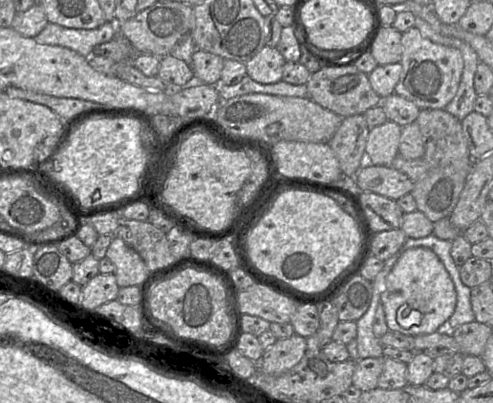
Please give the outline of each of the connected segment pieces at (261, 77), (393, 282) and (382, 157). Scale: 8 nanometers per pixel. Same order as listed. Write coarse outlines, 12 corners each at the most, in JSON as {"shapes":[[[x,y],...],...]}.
{"shapes":[[[264,46],[245,63],[260,84],[282,80],[286,60]],[[410,248],[380,298],[389,330],[445,329],[456,305],[450,275]],[[389,120],[370,129],[365,163],[390,166],[402,127]]]}

